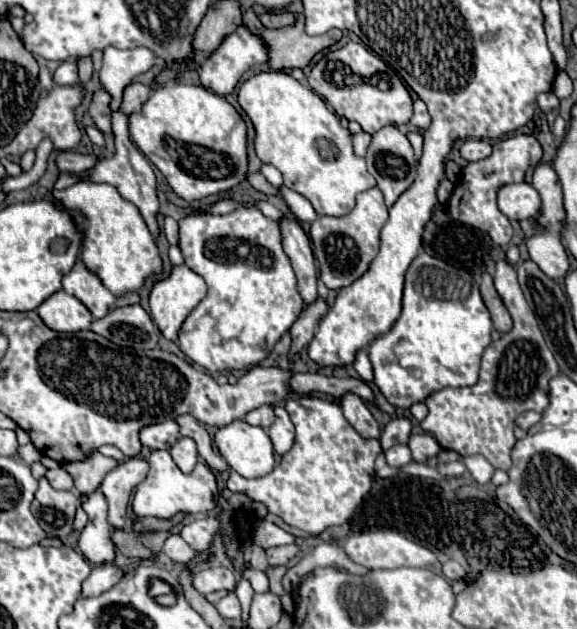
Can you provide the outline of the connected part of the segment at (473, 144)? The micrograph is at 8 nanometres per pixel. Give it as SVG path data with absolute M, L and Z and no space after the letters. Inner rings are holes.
M471 139L461 145L461 157L467 161L481 161L491 155L491 143L483 139Z

